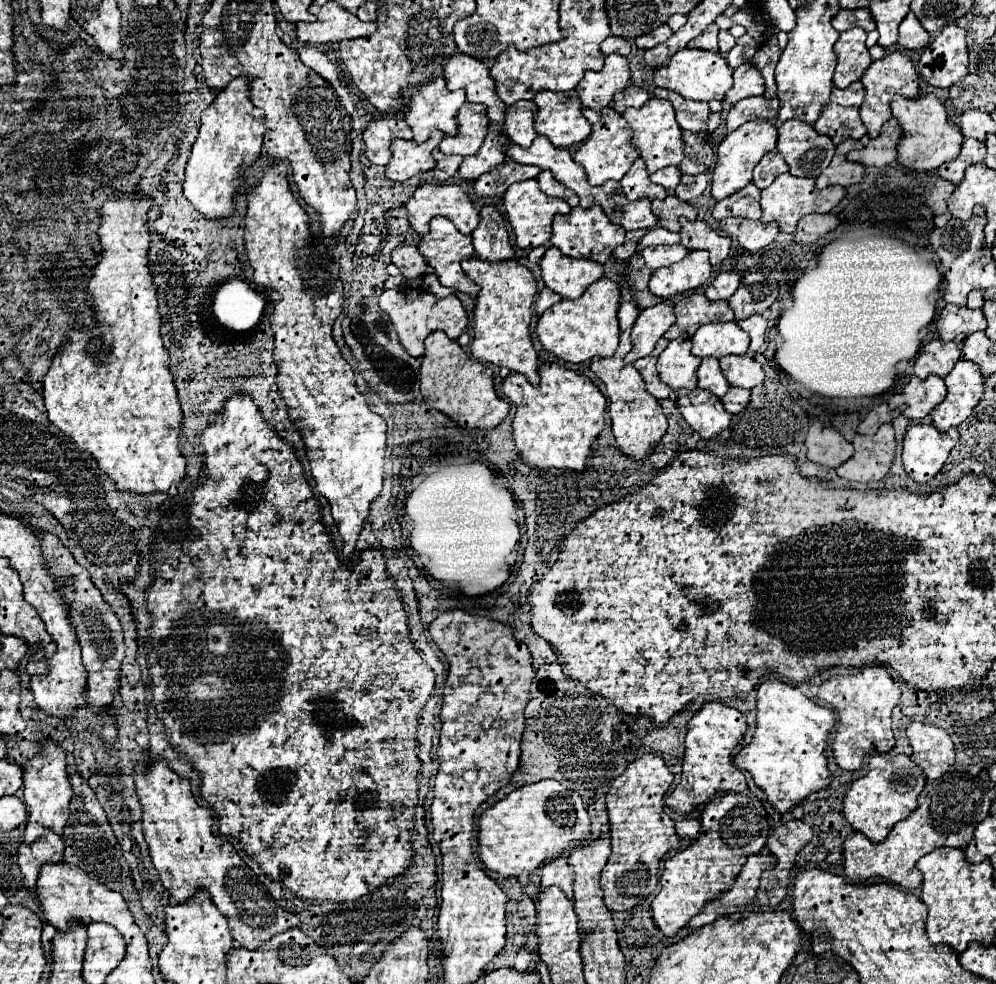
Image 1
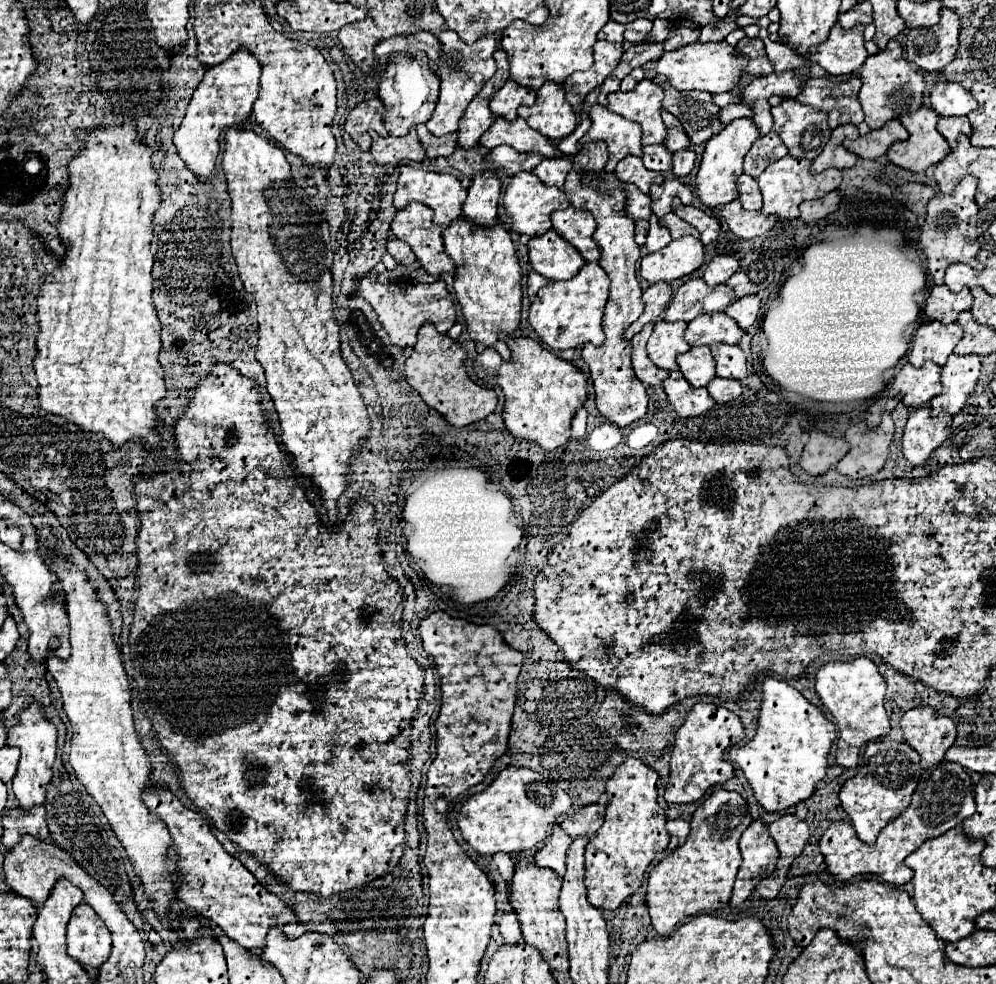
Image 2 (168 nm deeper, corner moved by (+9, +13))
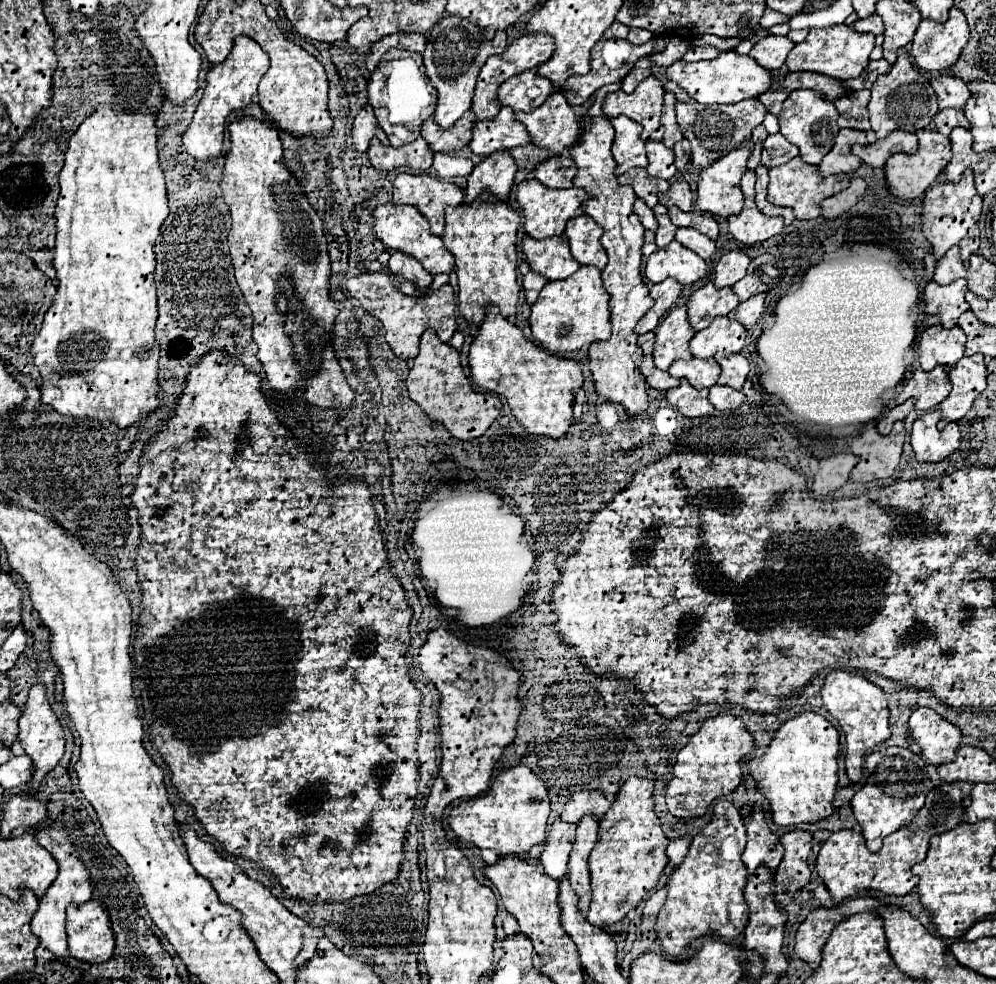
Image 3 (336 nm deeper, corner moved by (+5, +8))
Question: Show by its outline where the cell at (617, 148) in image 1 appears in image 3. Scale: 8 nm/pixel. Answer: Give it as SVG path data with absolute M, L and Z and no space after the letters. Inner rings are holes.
M612 118L610 120L616 136L614 136L614 144L612 144L612 156L618 162L616 174L624 174L630 168L642 166L646 168L648 160L646 160L646 150L644 150L644 142L640 140L640 132L642 126L638 126L638 122L630 120L630 118Z

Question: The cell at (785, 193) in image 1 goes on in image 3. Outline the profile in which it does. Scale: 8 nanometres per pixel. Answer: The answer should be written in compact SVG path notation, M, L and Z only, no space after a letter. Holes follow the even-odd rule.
M796 156L794 160L770 170L768 202L792 208L798 220L812 220L812 218L818 218L822 214L820 202L828 196L834 196L834 194L842 192L844 188L848 188L848 184L850 184L848 174L834 174L834 176L824 178L824 176L820 176L818 166L806 164L806 162L802 162L800 156Z

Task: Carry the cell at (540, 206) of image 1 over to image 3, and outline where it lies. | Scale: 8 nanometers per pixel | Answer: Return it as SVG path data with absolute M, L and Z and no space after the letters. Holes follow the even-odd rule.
M524 180L518 184L518 204L524 212L524 230L532 238L548 238L560 236L566 228L570 218L578 218L584 214L582 202L588 198L582 188L568 188L568 190L552 190L540 184L538 180Z

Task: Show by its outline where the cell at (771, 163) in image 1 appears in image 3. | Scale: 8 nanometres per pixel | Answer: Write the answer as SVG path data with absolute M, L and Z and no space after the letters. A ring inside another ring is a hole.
M772 134L766 138L764 150L762 150L762 164L766 168L784 164L796 156L798 156L798 148L794 144L790 144L782 134Z

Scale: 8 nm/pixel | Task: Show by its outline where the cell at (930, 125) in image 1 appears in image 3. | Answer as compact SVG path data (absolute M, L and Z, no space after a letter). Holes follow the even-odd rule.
M918 130L916 136L920 138L920 148L916 154L908 156L908 154L894 154L888 158L888 162L884 164L884 172L886 172L886 186L888 192L900 200L914 200L920 198L926 188L932 186L932 182L936 180L936 176L946 168L946 164L952 158L950 152L950 140L942 134L938 134L936 130Z

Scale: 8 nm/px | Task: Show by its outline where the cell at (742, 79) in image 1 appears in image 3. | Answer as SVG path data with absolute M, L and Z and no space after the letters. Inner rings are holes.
M766 36L754 44L750 56L766 70L776 70L786 62L788 52L794 48L794 42L786 36Z

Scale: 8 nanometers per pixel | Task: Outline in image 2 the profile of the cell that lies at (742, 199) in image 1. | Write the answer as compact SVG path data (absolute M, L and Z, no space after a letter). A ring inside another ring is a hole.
M740 175L738 177L738 197L736 197L744 209L752 209L758 211L762 207L762 195L758 189L756 179L748 177L748 175Z

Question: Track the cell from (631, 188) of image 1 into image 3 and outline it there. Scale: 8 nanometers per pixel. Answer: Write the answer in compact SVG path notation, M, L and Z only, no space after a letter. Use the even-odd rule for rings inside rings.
M632 168L626 174L618 176L620 184L630 184L636 192L638 198L644 200L646 206L654 208L658 204L658 192L666 192L670 188L670 182L660 180L660 178L652 178L644 168Z

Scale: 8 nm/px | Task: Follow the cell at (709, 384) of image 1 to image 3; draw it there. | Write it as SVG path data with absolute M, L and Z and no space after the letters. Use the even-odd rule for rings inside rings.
M690 358L690 360L676 360L668 374L674 378L686 378L692 386L698 388L712 388L720 376L720 366L714 358Z

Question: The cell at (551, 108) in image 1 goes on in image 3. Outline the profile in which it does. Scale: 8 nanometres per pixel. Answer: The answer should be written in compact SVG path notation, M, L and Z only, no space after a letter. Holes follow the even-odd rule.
M554 92L542 106L532 112L516 112L514 118L526 126L532 144L546 148L552 154L562 154L576 144L580 124L570 104L560 92Z

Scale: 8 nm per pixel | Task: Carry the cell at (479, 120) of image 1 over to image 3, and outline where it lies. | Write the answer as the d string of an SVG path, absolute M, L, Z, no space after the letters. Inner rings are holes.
M446 14L434 26L434 30L426 34L426 50L422 54L424 68L432 86L438 90L438 106L434 118L442 128L450 128L472 106L480 68L484 66L488 56L498 52L502 52L502 44L498 44L496 40L484 40L480 28L458 14Z

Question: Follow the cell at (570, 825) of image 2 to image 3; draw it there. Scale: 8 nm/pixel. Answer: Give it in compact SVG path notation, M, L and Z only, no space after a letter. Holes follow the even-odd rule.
M580 790L570 796L560 818L564 822L578 822L584 814L594 814L596 818L602 818L608 808L610 802L606 800L602 790Z

